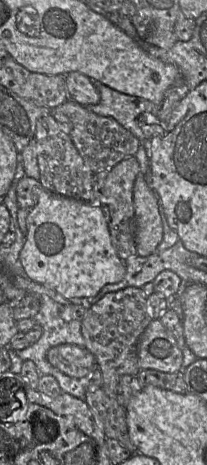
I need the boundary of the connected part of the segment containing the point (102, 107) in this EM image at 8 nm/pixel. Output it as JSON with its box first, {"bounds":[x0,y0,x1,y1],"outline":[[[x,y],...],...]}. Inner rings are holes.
{"bounds":[84,81,159,143],"outline":[[[93,81],[93,84],[99,91],[100,101],[98,104],[84,107],[97,115],[115,119],[141,143],[144,143],[144,134],[141,129],[142,114],[148,112],[157,116],[159,105],[141,97],[118,92],[99,81]]]}

